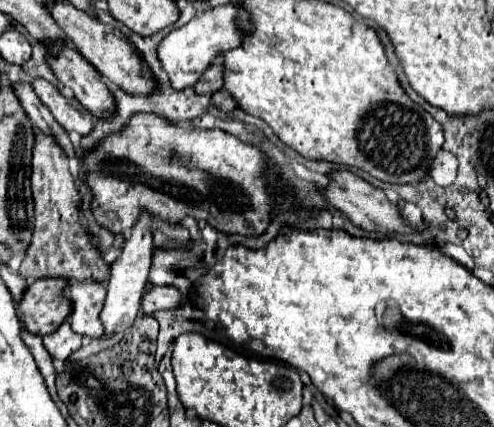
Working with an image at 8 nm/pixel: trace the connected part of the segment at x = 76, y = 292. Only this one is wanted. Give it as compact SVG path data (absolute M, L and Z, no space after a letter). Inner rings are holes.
M77 283L67 285L65 293L73 301L73 313L69 317L71 329L79 335L87 335L93 339L103 337L103 323L99 319L99 313L103 309L103 301L107 295L105 283Z

